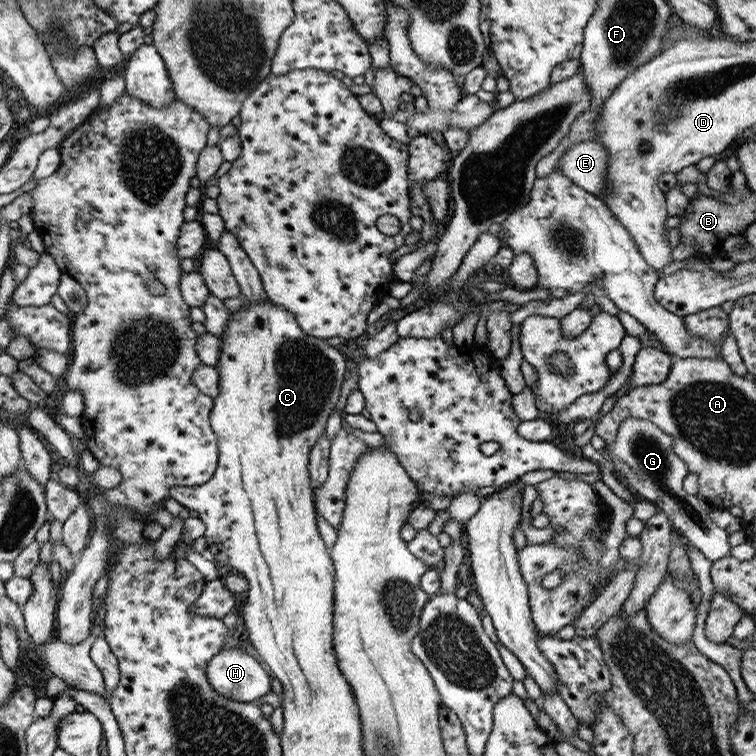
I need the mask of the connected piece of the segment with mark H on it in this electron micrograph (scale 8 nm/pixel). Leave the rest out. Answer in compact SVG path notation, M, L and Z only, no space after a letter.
M235 648L215 654L207 662L205 678L219 696L247 703L267 694L272 679L256 660Z

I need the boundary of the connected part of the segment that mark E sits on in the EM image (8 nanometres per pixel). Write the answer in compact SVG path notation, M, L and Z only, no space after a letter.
M575 142L557 159L556 168L583 191L599 196L607 190L607 151L595 142Z

